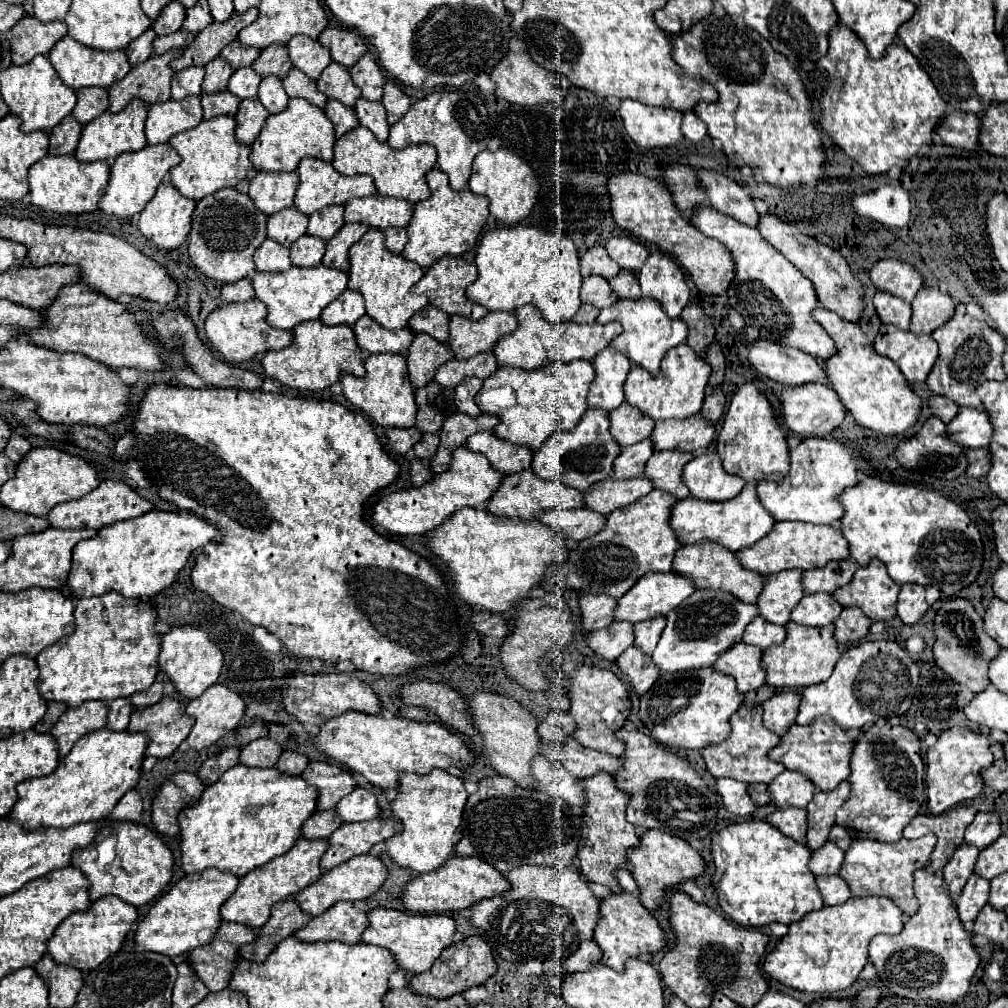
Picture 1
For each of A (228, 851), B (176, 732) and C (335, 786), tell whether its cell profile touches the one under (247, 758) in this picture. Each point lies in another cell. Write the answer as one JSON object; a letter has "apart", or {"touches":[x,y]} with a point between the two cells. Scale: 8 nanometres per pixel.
{"A":{"touches":[255,767]},"B":"apart","C":"apart"}

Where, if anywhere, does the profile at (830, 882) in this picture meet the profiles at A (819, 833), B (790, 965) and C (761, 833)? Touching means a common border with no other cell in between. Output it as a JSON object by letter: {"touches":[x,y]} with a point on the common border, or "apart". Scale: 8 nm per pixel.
{"A":"apart","B":{"touches":[838,904]},"C":{"touches":[818,891]}}

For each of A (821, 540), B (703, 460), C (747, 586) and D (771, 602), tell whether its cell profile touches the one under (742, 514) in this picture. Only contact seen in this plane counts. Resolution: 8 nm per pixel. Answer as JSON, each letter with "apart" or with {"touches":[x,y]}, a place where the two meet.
{"A":{"touches":[757,540]},"B":{"touches":[717,501]},"C":{"touches":[710,542]},"D":"apart"}

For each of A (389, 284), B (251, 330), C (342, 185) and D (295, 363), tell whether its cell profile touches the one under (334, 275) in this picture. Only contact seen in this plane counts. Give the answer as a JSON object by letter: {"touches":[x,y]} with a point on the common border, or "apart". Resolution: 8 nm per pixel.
{"A":{"touches":[347,280]},"B":{"touches":[266,319]},"C":"apart","D":{"touches":[304,321]}}

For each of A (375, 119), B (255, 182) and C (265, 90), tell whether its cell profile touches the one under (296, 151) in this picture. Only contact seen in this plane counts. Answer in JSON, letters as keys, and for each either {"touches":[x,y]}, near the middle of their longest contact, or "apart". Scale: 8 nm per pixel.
{"A":"apart","B":{"touches":[274,170]},"C":{"touches":[282,109]}}

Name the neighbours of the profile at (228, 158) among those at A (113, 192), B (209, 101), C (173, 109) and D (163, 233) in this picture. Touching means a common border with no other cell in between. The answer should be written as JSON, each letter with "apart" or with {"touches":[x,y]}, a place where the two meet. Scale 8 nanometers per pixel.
{"A":{"touches":[178,154]},"B":{"touches":[218,115]},"C":{"touches":[185,130]},"D":{"touches":[179,190]}}

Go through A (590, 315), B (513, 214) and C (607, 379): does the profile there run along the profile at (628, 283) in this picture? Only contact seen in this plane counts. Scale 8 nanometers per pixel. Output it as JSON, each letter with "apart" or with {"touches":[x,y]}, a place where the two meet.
{"A":"apart","B":"apart","C":"apart"}

